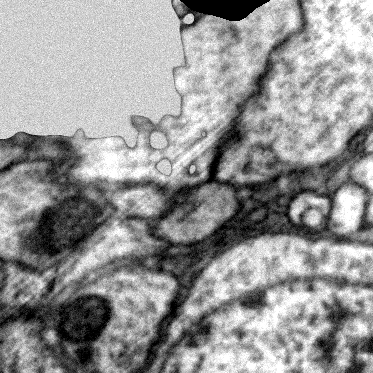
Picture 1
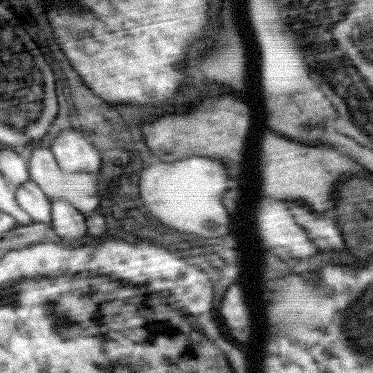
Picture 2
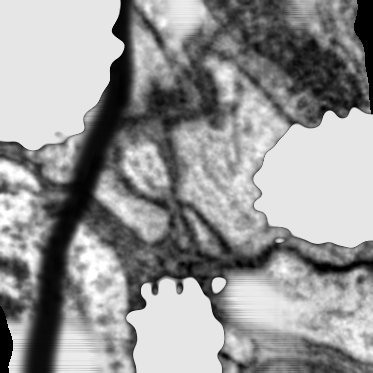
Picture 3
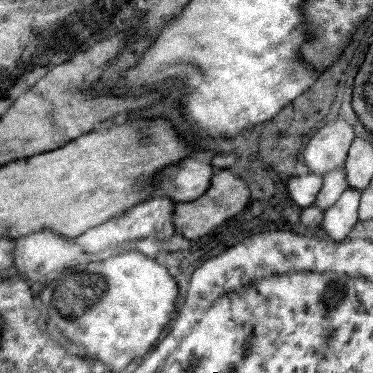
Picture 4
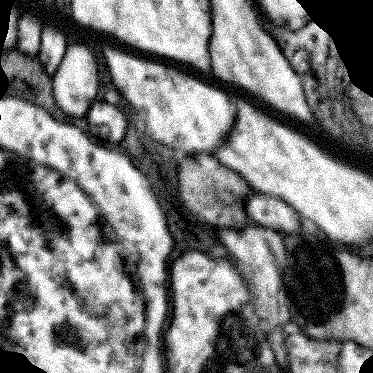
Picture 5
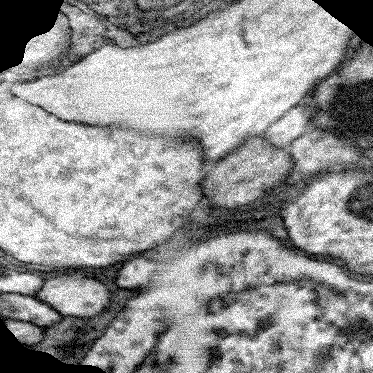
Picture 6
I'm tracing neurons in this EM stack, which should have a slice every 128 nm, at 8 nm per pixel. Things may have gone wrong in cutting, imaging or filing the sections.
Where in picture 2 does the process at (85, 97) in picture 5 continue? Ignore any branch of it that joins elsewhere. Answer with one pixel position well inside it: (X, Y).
(95, 224)

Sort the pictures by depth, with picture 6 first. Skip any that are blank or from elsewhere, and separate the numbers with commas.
6, 5, 1, 3, 4, 2

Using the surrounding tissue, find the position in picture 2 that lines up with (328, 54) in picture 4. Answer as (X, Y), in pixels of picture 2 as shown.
(70, 47)

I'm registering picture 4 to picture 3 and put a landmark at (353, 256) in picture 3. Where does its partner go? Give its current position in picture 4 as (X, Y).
(275, 7)

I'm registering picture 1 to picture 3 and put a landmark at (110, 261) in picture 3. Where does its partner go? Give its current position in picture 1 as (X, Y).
(266, 251)

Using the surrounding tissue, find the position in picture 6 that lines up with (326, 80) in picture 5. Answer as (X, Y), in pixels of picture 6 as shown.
(122, 21)

